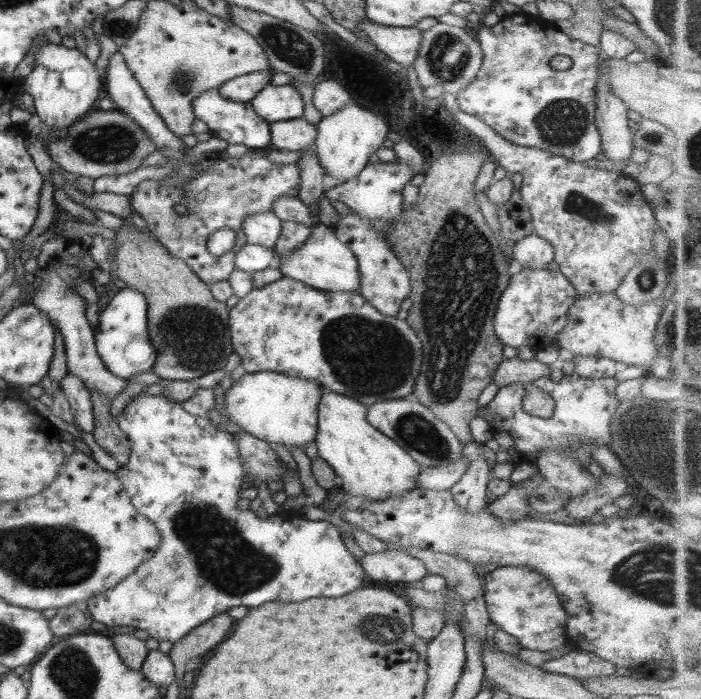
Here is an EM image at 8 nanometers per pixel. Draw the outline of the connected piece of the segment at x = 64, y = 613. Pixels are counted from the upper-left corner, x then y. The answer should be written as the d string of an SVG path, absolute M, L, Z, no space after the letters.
M76 602L70 607L60 608L58 614L49 620L54 636L72 636L82 633L76 631L90 630L93 623L92 614L86 602Z

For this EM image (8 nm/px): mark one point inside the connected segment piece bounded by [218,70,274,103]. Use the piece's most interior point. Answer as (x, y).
(243, 88)

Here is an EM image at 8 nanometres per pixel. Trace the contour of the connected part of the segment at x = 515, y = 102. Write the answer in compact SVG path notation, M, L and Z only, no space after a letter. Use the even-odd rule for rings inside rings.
M525 13L506 14L500 21L493 26L485 26L481 24L478 28L478 42L480 43L483 52L483 63L476 74L476 78L456 96L458 108L466 114L475 116L477 119L482 120L489 128L492 128L499 136L502 136L508 143L516 144L528 148L540 148L546 152L550 152L555 156L562 156L568 161L583 163L590 159L594 159L598 154L602 153L601 137L596 127L596 80L597 80L597 62L599 56L599 49L595 46L590 46L582 42L582 40L574 40L570 36L566 36L564 32L560 32L555 26L554 22L546 21L540 16L528 15ZM557 54L563 54L572 59L573 65L567 70L555 70L550 66L551 58Z

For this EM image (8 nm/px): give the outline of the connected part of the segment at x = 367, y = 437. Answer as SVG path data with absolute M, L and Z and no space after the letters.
M325 392L318 406L316 435L318 457L324 459L337 474L340 488L349 496L382 499L404 496L416 488L422 470L396 441L384 436L367 421L368 407L336 392Z

